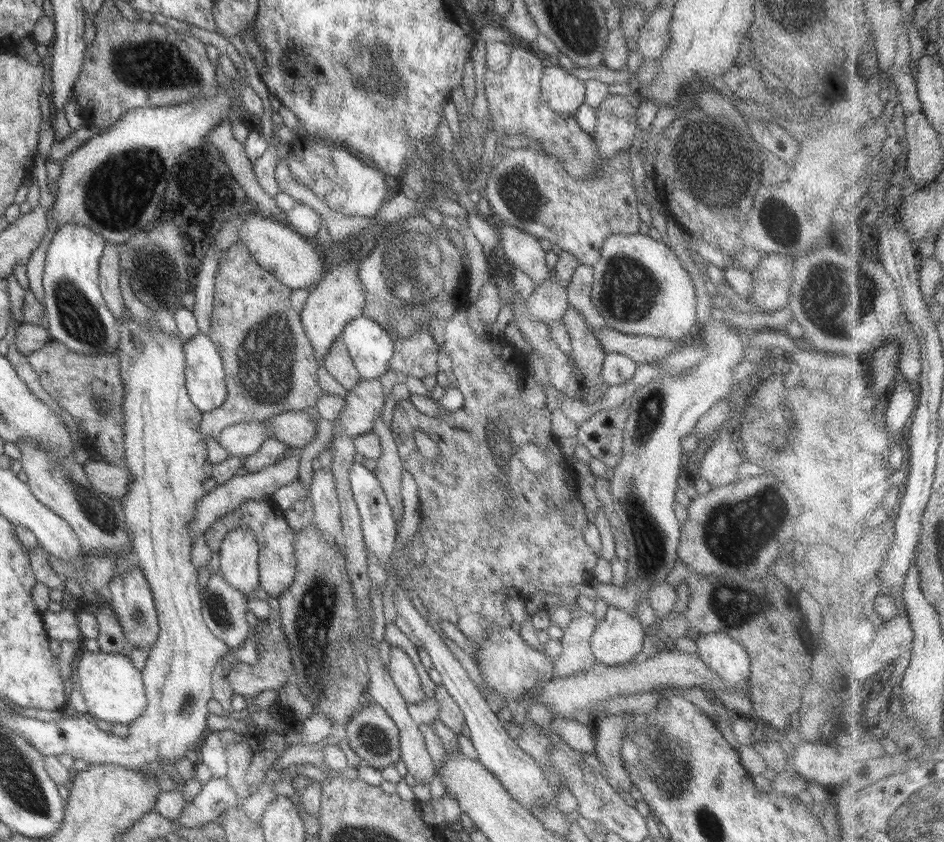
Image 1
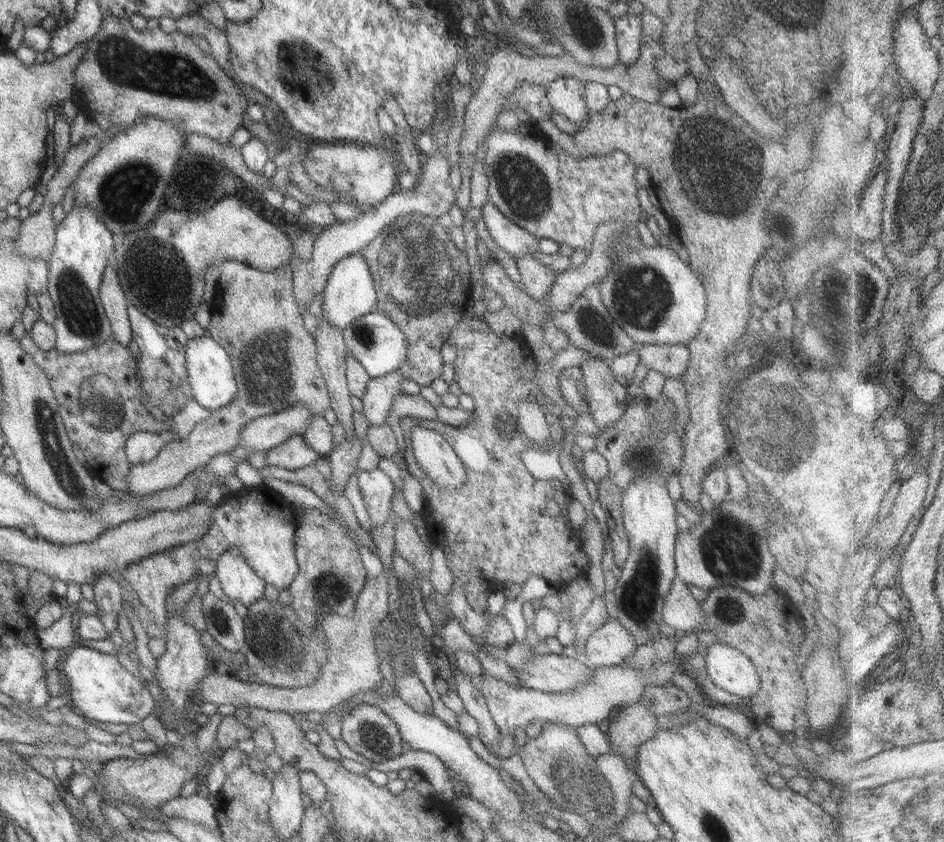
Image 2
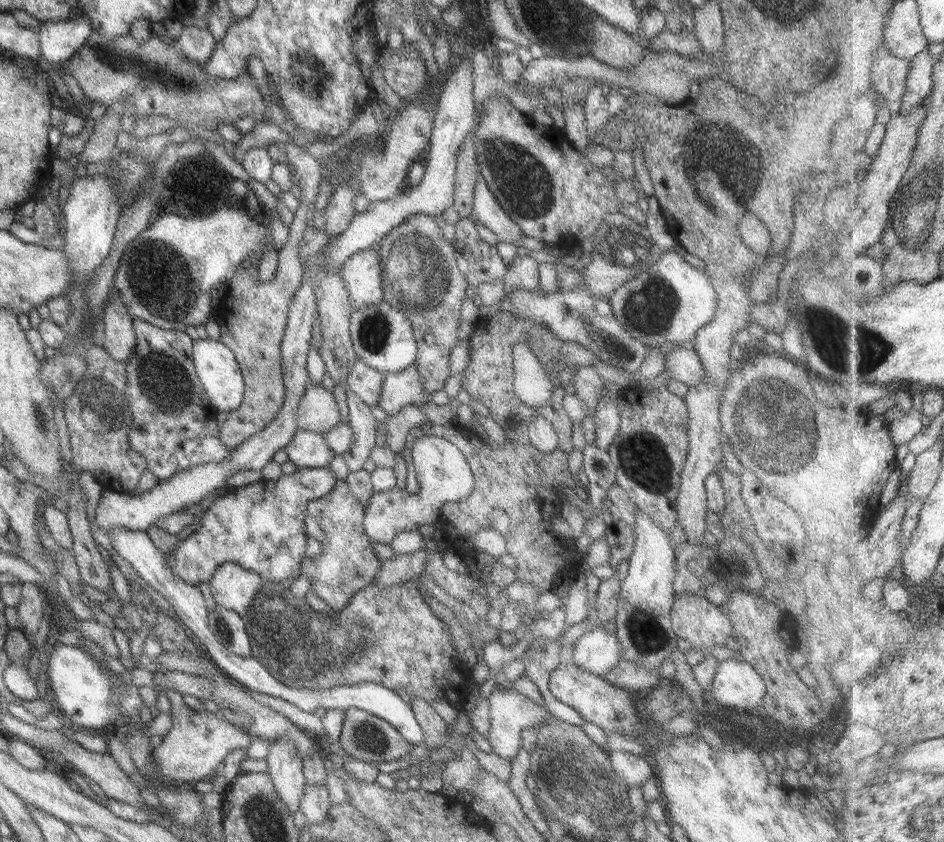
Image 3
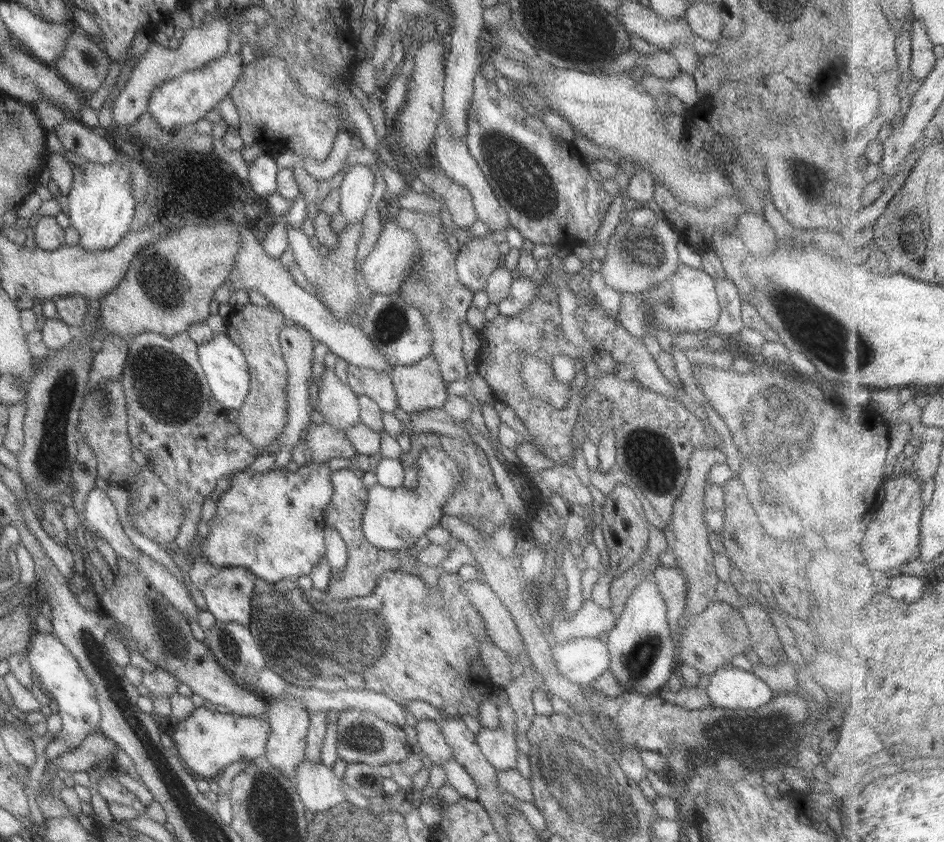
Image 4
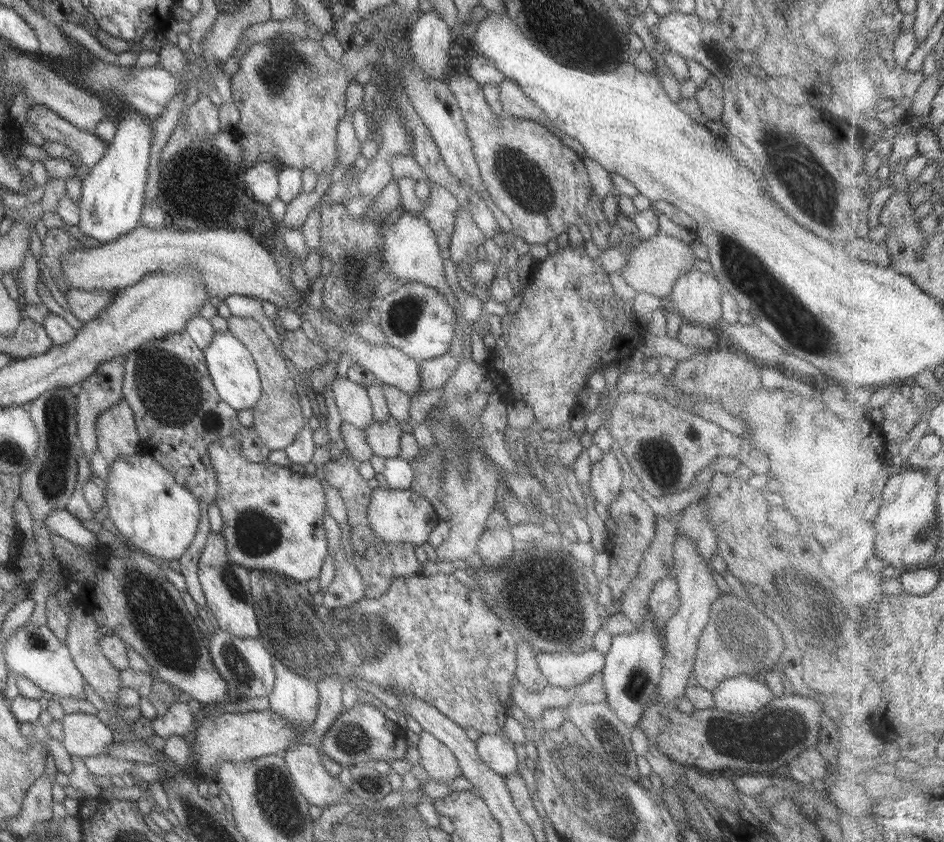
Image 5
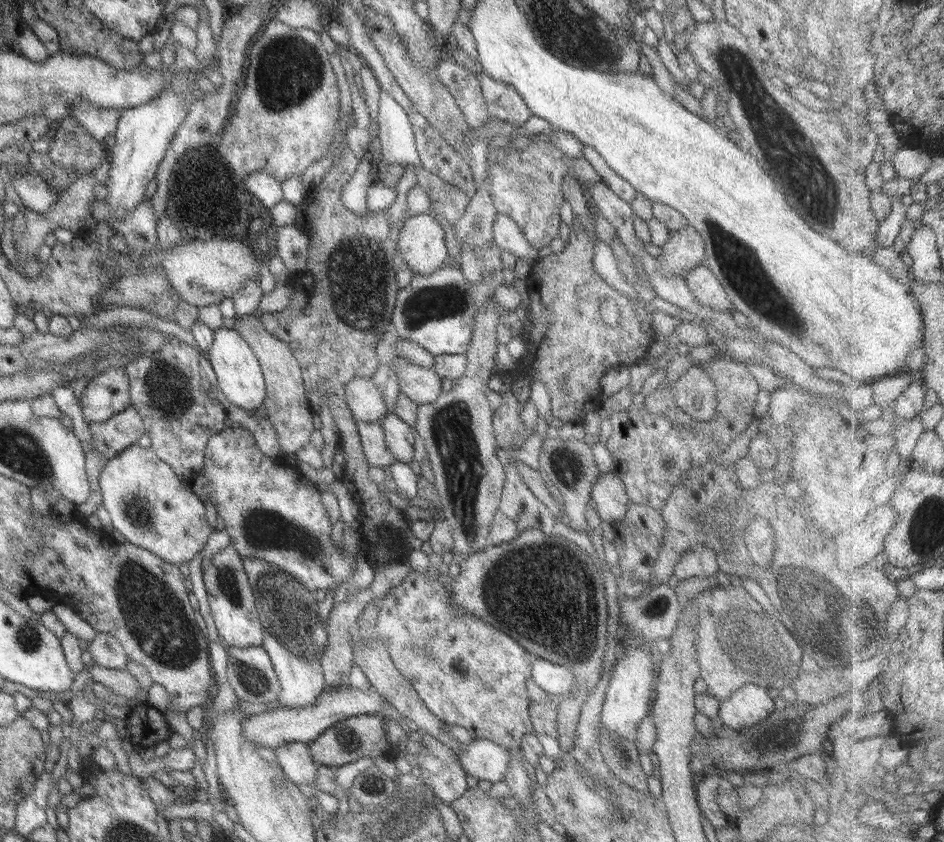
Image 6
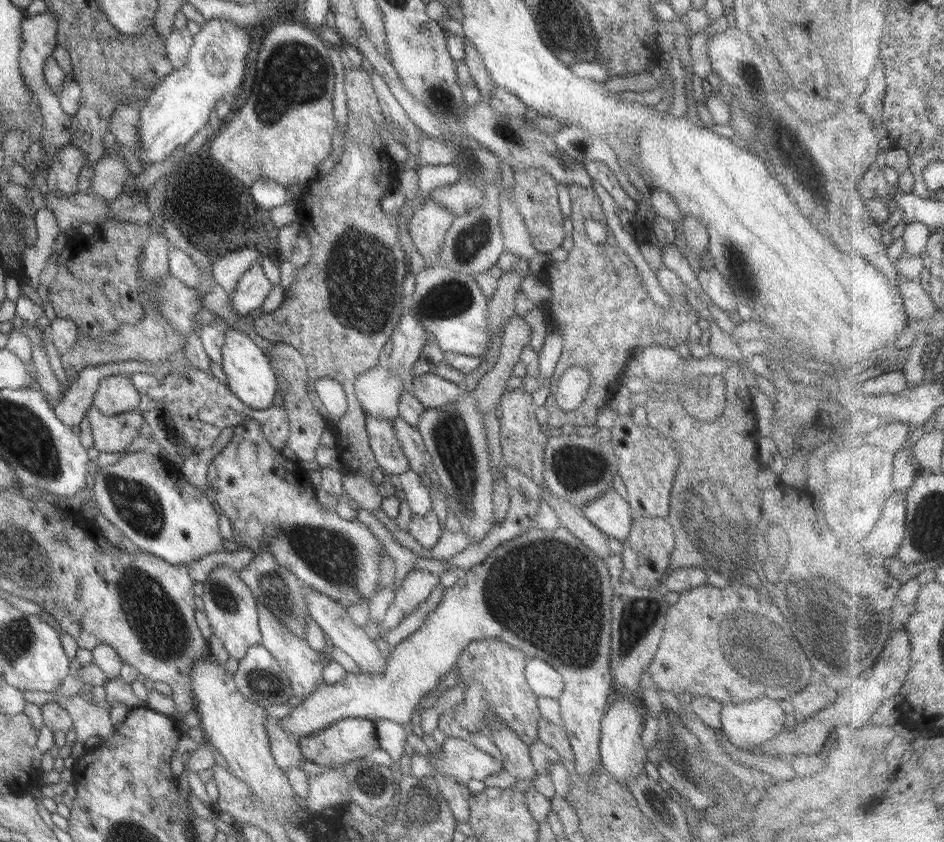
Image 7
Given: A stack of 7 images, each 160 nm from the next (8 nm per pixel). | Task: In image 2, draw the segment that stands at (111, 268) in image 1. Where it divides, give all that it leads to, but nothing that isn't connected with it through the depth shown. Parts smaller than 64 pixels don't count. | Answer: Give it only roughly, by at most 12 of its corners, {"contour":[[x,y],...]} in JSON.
{"contour":[[110,267],[103,270],[98,298],[112,340],[131,342],[127,300]]}

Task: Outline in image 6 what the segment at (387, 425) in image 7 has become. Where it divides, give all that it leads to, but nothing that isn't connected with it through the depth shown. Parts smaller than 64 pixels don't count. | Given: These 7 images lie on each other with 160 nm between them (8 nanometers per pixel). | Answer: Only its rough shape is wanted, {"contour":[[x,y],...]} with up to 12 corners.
{"contour":[[355,422],[370,467],[396,460],[377,423]]}

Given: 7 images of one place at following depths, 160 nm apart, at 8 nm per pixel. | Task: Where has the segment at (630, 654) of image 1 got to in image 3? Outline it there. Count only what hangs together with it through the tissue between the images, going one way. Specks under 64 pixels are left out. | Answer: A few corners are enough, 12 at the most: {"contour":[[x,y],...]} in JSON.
{"contour":[[592,625],[568,662],[601,677],[620,659],[616,635]]}

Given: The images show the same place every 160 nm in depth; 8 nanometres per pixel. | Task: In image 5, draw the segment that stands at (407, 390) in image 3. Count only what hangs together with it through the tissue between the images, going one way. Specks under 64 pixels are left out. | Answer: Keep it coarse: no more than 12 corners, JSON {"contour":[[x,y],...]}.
{"contour":[[446,353],[420,360],[418,394],[440,388],[458,362]]}

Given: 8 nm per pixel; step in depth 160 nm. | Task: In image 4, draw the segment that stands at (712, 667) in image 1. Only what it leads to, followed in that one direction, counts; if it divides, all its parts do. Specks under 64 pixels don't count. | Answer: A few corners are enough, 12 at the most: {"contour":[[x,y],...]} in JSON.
{"contour":[[730,664],[702,685],[709,706],[753,710],[774,696]]}

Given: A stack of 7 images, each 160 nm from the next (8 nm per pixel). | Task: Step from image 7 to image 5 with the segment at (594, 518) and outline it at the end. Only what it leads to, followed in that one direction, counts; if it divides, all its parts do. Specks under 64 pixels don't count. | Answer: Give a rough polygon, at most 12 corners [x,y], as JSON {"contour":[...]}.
{"contour":[[609,450],[591,462],[594,503],[609,506],[625,485]]}

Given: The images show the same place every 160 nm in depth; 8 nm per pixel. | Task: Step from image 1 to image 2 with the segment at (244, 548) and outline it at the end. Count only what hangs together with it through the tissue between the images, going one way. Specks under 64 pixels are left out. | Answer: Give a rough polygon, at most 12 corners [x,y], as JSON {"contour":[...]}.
{"contour":[[237,549],[217,558],[223,594],[246,607],[263,597],[265,582]]}

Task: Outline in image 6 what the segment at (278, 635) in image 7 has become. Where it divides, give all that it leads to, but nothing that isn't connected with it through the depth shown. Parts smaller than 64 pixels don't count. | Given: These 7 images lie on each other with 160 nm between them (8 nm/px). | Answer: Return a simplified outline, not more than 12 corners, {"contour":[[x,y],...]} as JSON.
{"contour":[[263,630],[260,647],[281,707],[309,706],[324,689],[318,653],[290,653]]}

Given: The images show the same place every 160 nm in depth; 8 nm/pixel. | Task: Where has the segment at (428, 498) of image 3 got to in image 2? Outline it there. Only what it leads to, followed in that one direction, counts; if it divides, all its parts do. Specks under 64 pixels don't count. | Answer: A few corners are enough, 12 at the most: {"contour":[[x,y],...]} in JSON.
{"contour":[[413,427],[417,466],[440,488],[466,482],[457,455],[435,431]]}

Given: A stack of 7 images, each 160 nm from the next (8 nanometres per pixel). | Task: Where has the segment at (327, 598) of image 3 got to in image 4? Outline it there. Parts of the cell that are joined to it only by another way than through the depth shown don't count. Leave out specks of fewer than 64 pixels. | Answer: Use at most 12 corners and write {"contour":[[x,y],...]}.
{"contour":[[331,471],[324,524],[344,542],[346,563],[330,575],[329,600],[372,592],[391,551],[361,531],[367,491],[359,472]]}

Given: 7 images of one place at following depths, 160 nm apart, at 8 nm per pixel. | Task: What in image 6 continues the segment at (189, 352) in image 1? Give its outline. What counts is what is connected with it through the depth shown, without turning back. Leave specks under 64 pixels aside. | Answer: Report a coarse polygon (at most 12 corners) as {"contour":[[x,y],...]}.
{"contour":[[235,330],[213,331],[207,356],[230,404],[253,411],[266,392],[260,366]]}

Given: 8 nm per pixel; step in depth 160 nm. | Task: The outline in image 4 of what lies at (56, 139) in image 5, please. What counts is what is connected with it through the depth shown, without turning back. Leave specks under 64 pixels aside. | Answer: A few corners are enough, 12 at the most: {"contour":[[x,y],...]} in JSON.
{"contour":[[77,120],[53,131],[65,151],[104,165],[113,145]]}

